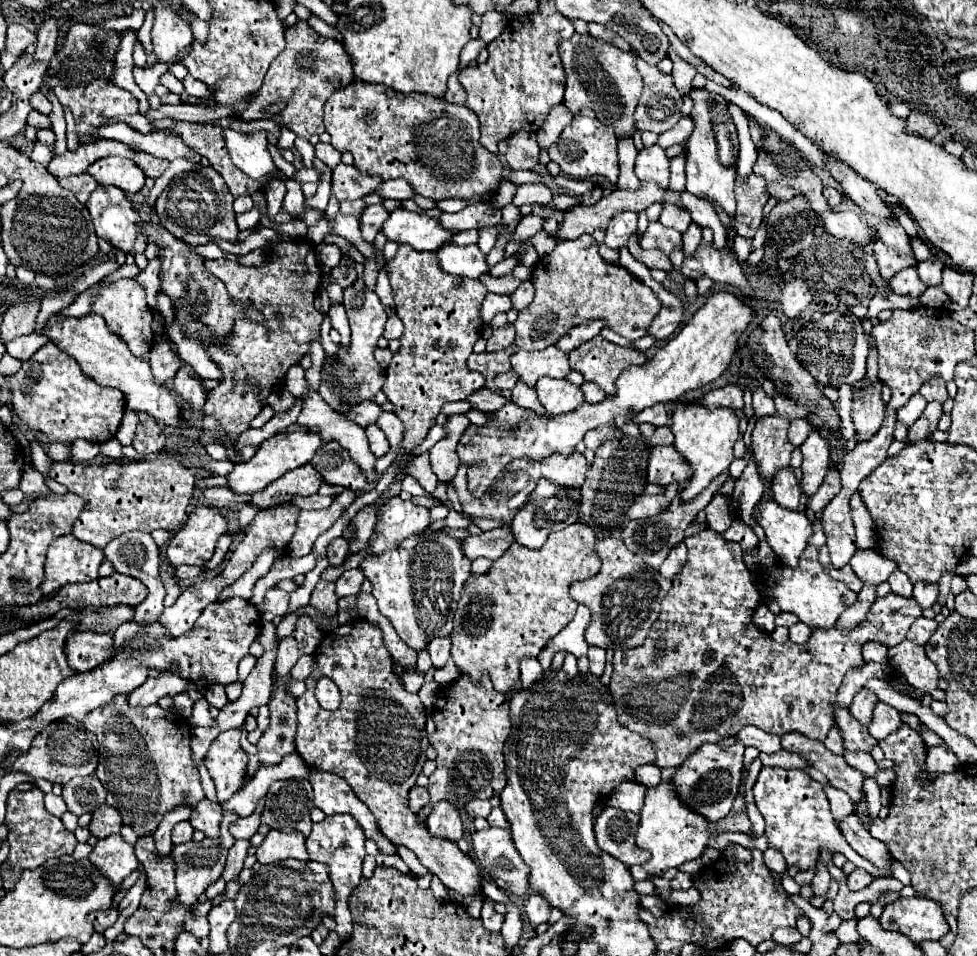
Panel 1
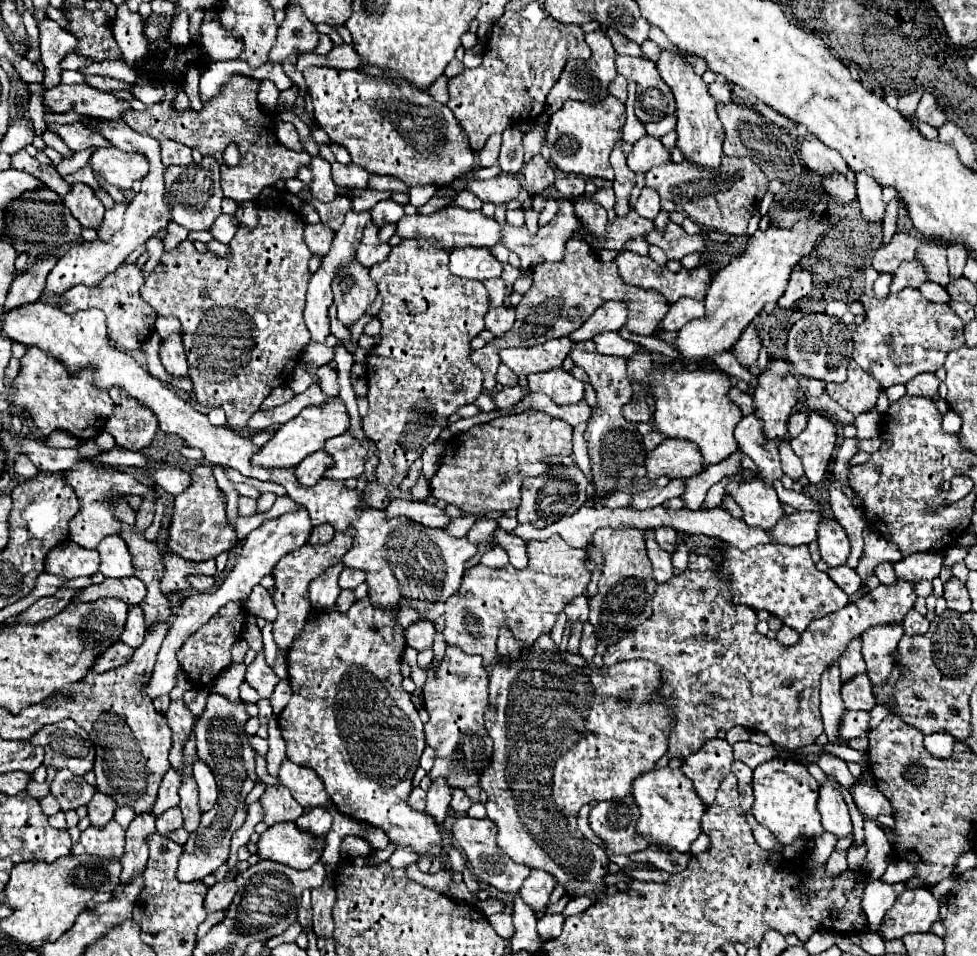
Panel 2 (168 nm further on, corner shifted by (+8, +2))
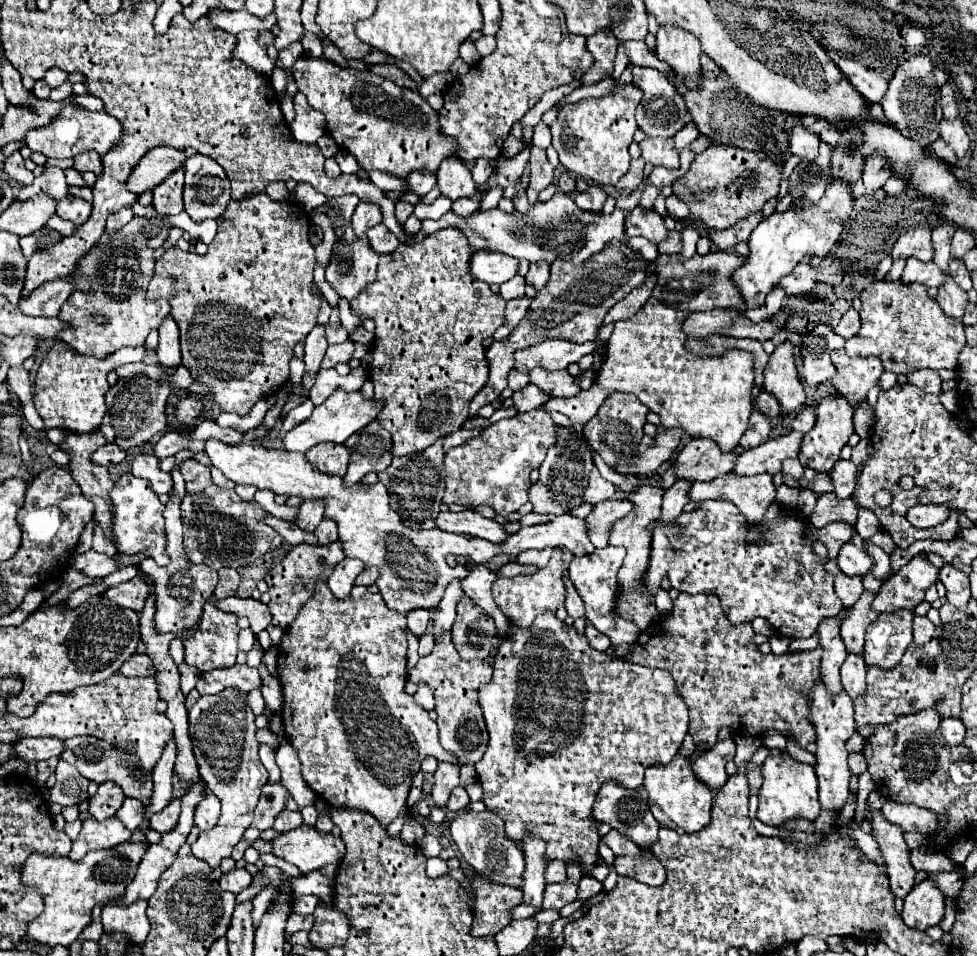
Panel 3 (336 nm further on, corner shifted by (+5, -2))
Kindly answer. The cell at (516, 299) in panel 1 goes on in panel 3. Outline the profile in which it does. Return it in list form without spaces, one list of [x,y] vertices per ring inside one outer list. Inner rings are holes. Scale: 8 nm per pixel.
[[[530,264],[530,270],[526,274],[526,284],[540,290],[548,282],[548,276],[550,276],[550,264]]]

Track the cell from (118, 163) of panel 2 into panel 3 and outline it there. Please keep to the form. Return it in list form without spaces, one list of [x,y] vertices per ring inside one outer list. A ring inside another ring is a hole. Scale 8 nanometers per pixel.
[[[162,146],[162,148],[148,150],[142,156],[142,162],[138,162],[138,166],[134,166],[134,170],[130,172],[126,188],[134,194],[142,194],[146,190],[152,190],[168,174],[182,168],[184,160],[186,160],[184,152],[176,150],[176,148]]]

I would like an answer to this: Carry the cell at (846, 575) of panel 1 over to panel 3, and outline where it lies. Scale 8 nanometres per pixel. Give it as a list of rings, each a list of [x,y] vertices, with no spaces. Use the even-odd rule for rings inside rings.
[[[828,560],[824,564],[824,568],[826,568],[826,572],[830,572],[834,576],[834,590],[838,594],[838,598],[844,602],[844,606],[854,606],[854,602],[864,592],[862,576],[846,576],[846,574],[842,574],[842,570],[838,568],[838,564],[834,560]]]

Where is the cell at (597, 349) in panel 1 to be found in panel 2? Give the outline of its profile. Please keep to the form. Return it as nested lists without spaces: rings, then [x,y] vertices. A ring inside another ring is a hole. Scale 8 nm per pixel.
[[[593,340],[579,342],[571,350],[571,358],[577,366],[581,366],[587,372],[589,382],[597,394],[597,408],[593,408],[593,414],[587,420],[587,430],[585,430],[585,440],[589,444],[589,456],[591,456],[593,478],[595,478],[593,484],[597,488],[597,496],[603,496],[613,490],[625,490],[633,484],[635,472],[645,460],[643,436],[637,432],[637,424],[625,420],[625,416],[621,412],[623,406],[629,404],[633,398],[633,386],[629,382],[629,378],[625,376],[625,368],[627,368],[625,358],[597,354]]]

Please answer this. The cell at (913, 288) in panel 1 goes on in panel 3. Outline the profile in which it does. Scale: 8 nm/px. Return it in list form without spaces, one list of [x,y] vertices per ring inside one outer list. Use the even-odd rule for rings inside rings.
[[[908,258],[902,274],[904,284],[924,284],[924,286],[940,286],[944,282],[942,270],[934,262],[920,262],[918,258]]]

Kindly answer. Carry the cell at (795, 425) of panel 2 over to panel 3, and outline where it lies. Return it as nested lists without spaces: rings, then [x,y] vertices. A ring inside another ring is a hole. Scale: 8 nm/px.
[[[804,408],[804,410],[792,420],[792,428],[794,428],[796,432],[806,434],[806,432],[812,430],[814,422],[816,422],[816,412],[814,412],[814,408]]]

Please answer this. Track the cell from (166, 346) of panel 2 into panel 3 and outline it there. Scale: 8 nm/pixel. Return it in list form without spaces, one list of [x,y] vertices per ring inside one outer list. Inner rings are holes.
[[[168,316],[160,326],[160,342],[158,342],[156,354],[158,354],[158,364],[166,370],[178,368],[182,364],[180,334],[172,316]]]

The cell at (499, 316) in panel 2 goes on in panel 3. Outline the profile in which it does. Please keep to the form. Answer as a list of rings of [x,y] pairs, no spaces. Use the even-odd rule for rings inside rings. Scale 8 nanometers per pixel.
[[[526,296],[518,298],[518,300],[510,300],[506,304],[506,320],[504,320],[504,324],[508,328],[516,328],[518,322],[524,318],[528,306],[530,306],[530,298],[526,298]]]

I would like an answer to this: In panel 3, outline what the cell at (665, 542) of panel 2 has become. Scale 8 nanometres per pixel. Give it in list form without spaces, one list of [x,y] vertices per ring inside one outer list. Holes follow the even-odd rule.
[[[676,480],[676,484],[664,492],[662,514],[658,518],[658,524],[670,526],[670,522],[676,522],[678,514],[682,514],[684,504],[688,502],[688,488],[690,488],[690,482]]]

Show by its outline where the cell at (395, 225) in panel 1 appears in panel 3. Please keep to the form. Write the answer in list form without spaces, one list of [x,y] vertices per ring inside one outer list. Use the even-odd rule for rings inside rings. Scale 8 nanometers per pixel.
[[[556,192],[548,202],[536,202],[532,206],[532,216],[522,212],[506,214],[500,208],[492,210],[476,210],[466,218],[456,216],[454,212],[446,212],[440,220],[422,220],[422,230],[432,234],[442,228],[458,228],[466,234],[470,248],[500,252],[512,258],[524,258],[532,264],[536,262],[554,262],[566,260],[574,264],[582,264],[592,254],[604,250],[610,240],[624,240],[626,238],[626,212],[614,210],[612,214],[594,214],[584,212],[576,206],[572,196],[564,192]],[[566,244],[566,248],[564,248]]]

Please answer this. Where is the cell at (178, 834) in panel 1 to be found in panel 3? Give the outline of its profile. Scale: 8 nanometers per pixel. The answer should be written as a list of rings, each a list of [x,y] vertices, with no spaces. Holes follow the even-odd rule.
[[[174,798],[162,812],[158,812],[158,814],[154,814],[150,818],[150,826],[156,832],[166,834],[166,832],[170,832],[178,824],[178,814],[180,814],[180,800]]]

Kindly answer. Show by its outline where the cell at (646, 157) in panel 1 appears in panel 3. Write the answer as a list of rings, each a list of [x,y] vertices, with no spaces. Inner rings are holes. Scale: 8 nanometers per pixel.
[[[644,138],[640,142],[642,158],[652,166],[664,166],[670,170],[680,168],[678,150],[674,148],[672,138]]]

